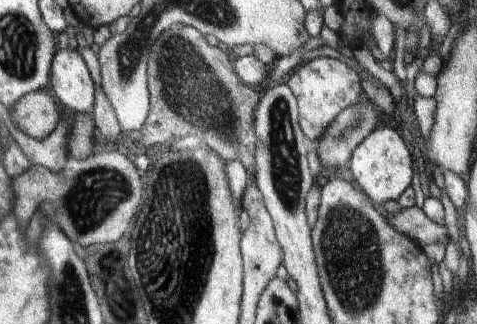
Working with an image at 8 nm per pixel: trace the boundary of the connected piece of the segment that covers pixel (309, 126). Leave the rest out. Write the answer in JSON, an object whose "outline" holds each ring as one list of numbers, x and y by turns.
{"outline":[[316,58,297,67,284,79,297,99,299,124,308,143,316,147,319,138,325,134,327,126,343,112,344,108,355,106,364,94,358,73,347,64,336,58]]}

